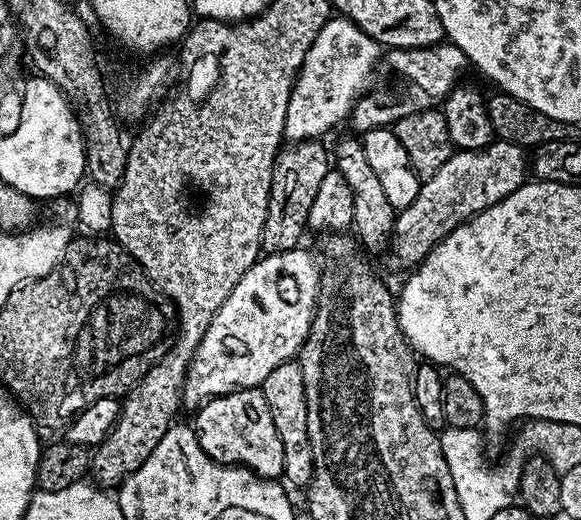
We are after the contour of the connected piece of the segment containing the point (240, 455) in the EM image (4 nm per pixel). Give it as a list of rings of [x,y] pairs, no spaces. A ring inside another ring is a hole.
[[[238,389],[206,399],[196,408],[195,415],[197,420],[192,420],[191,426],[207,457],[217,463],[247,467],[262,479],[277,481],[284,476],[283,441],[279,441],[279,433],[275,433],[271,409],[267,409],[267,401],[260,389]]]

